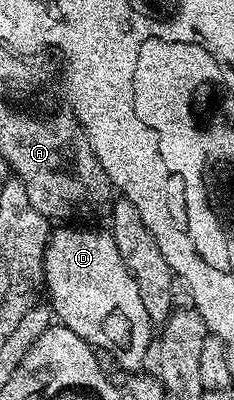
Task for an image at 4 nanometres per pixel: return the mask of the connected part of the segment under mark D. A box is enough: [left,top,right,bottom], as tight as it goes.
[43,226,154,370]

